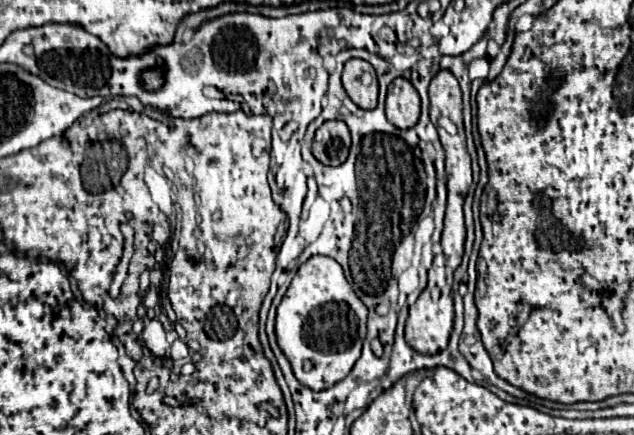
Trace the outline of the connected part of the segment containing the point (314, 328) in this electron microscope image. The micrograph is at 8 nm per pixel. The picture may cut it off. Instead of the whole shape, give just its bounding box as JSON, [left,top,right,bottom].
[276,255,368,391]

